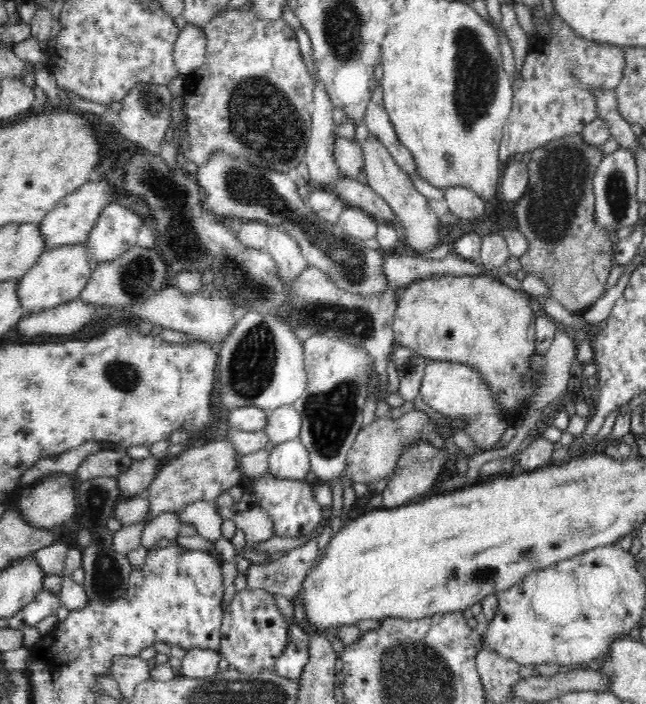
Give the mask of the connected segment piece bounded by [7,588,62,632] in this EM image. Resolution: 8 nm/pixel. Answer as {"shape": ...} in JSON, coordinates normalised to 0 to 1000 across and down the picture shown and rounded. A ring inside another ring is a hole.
{"shape":[[[68,837],[31,869],[22,871],[22,875],[11,878],[12,891],[19,895],[37,896],[43,891],[56,888],[77,875],[87,872],[94,864],[96,855],[90,845],[84,845]]]}

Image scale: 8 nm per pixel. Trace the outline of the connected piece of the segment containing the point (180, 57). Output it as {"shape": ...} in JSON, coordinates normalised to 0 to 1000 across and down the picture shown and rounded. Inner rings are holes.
{"shape":[[[288,33],[274,51],[268,81],[277,105],[293,112],[317,87],[319,50],[314,38]]]}

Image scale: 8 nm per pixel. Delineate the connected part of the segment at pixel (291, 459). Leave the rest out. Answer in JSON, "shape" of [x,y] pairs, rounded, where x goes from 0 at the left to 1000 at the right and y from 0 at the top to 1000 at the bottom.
{"shape":[[[461,625],[430,631],[416,641],[416,670],[433,682],[469,682],[481,668],[477,638]]]}

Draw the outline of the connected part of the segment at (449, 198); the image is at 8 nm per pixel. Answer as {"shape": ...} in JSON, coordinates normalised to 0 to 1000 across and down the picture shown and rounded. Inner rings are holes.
{"shape":[[[717,264],[689,267],[687,281],[698,301],[712,311],[740,311],[751,304],[755,291],[732,270]]]}

